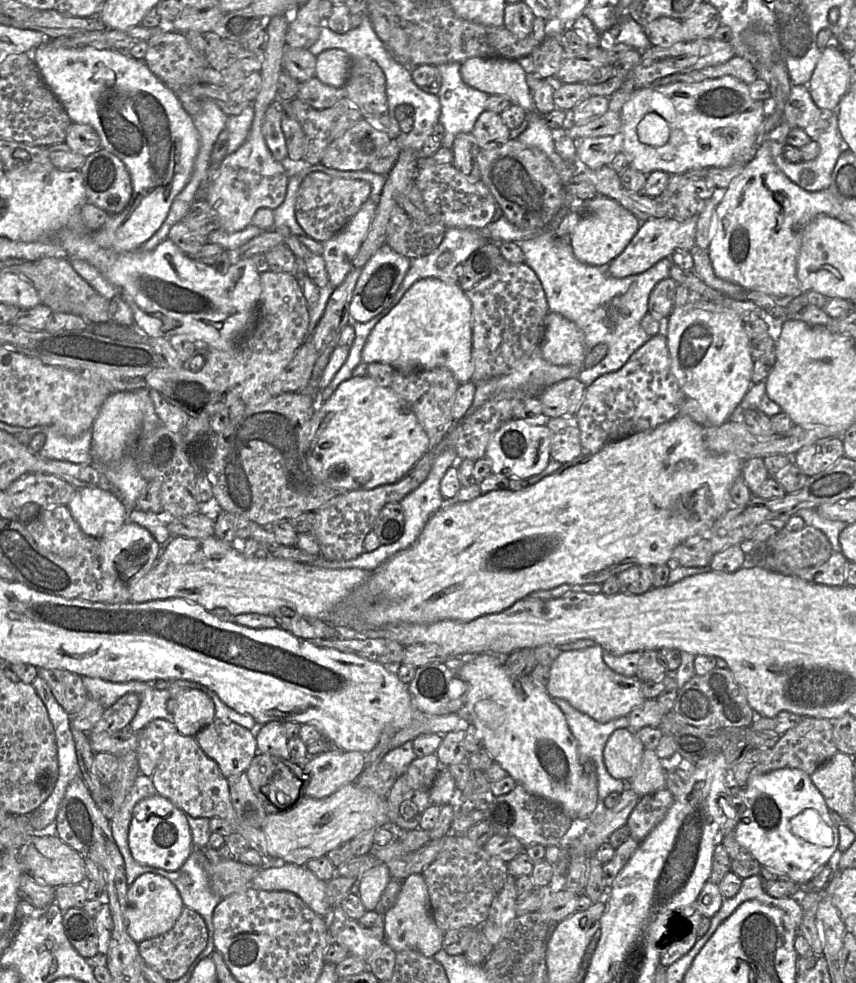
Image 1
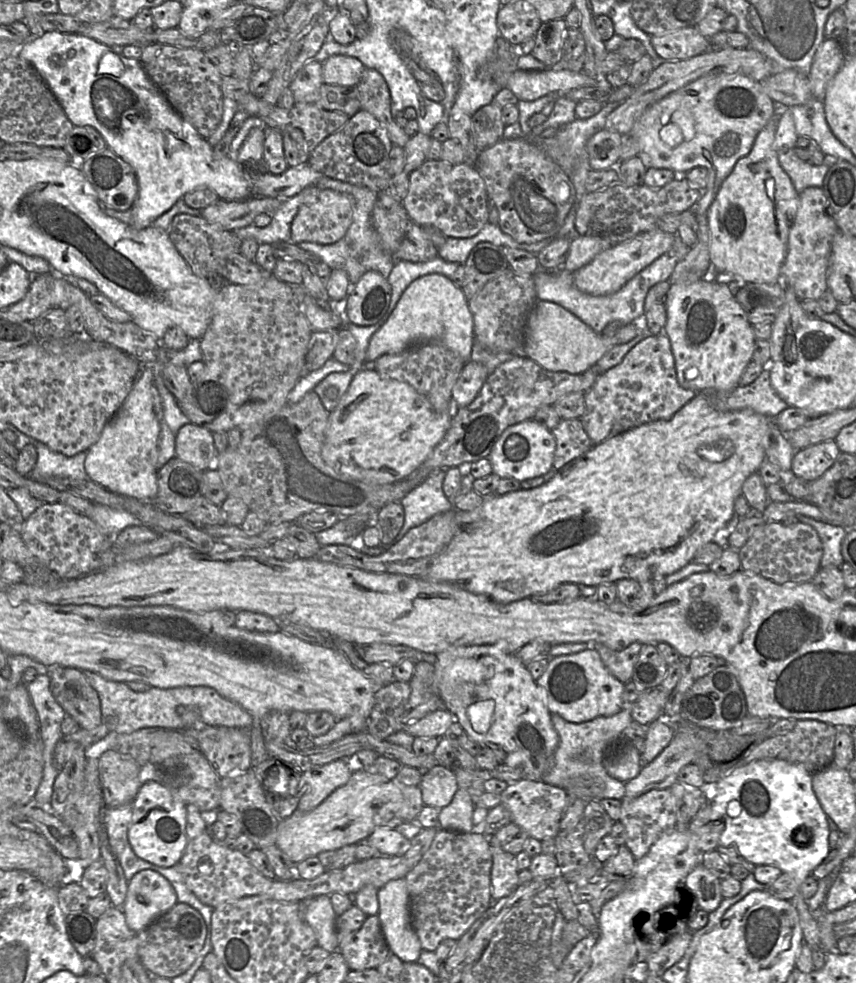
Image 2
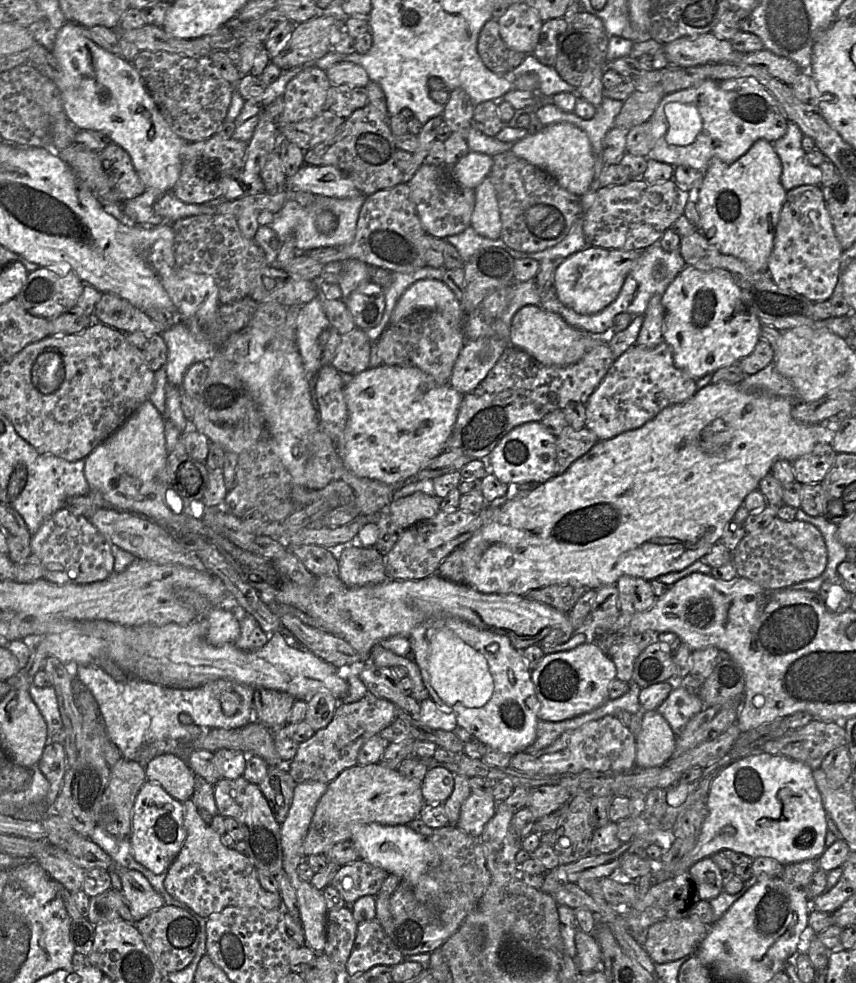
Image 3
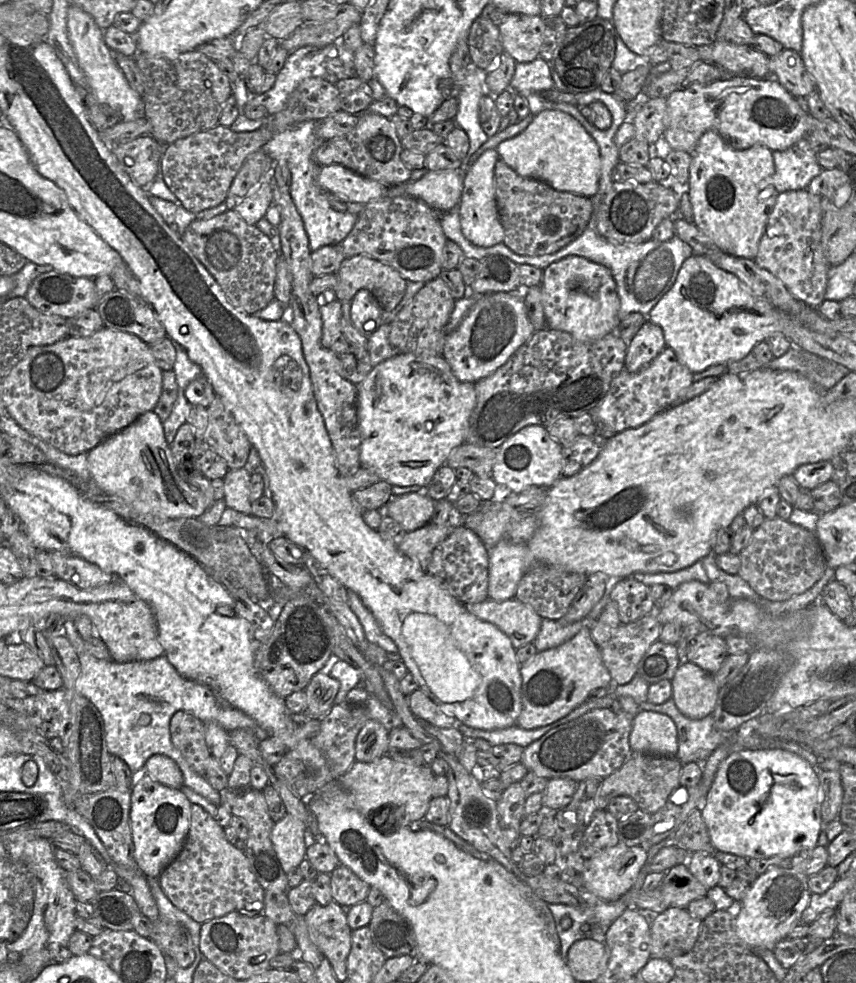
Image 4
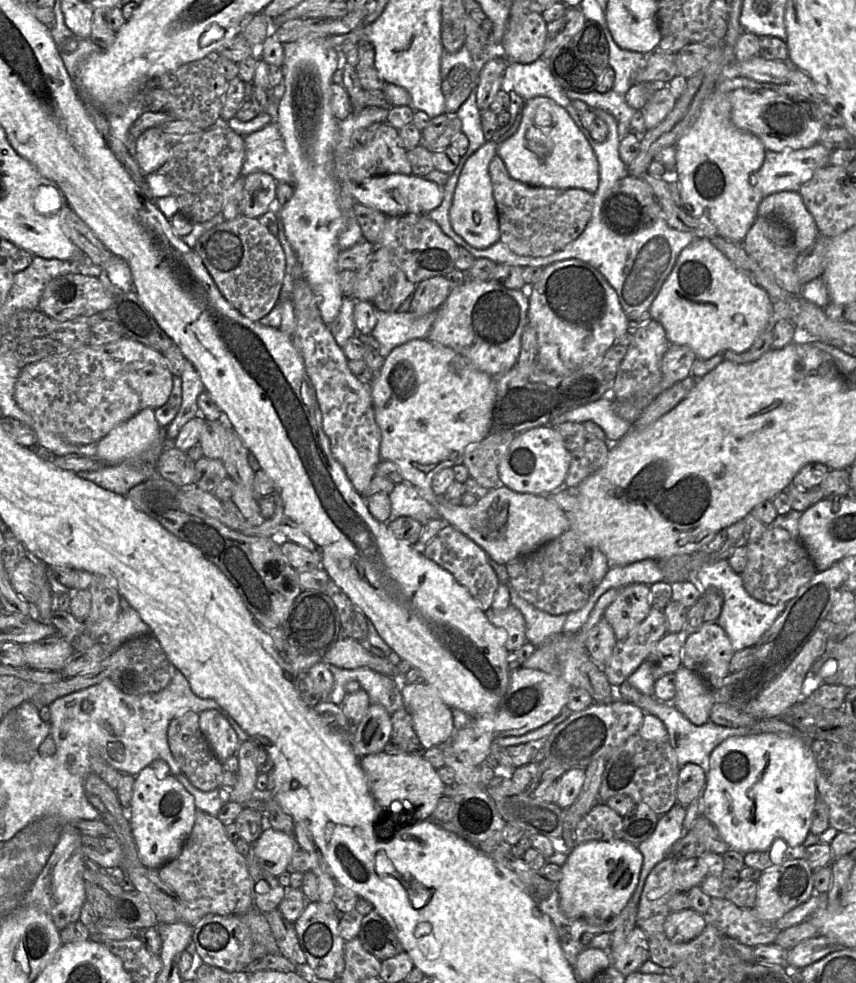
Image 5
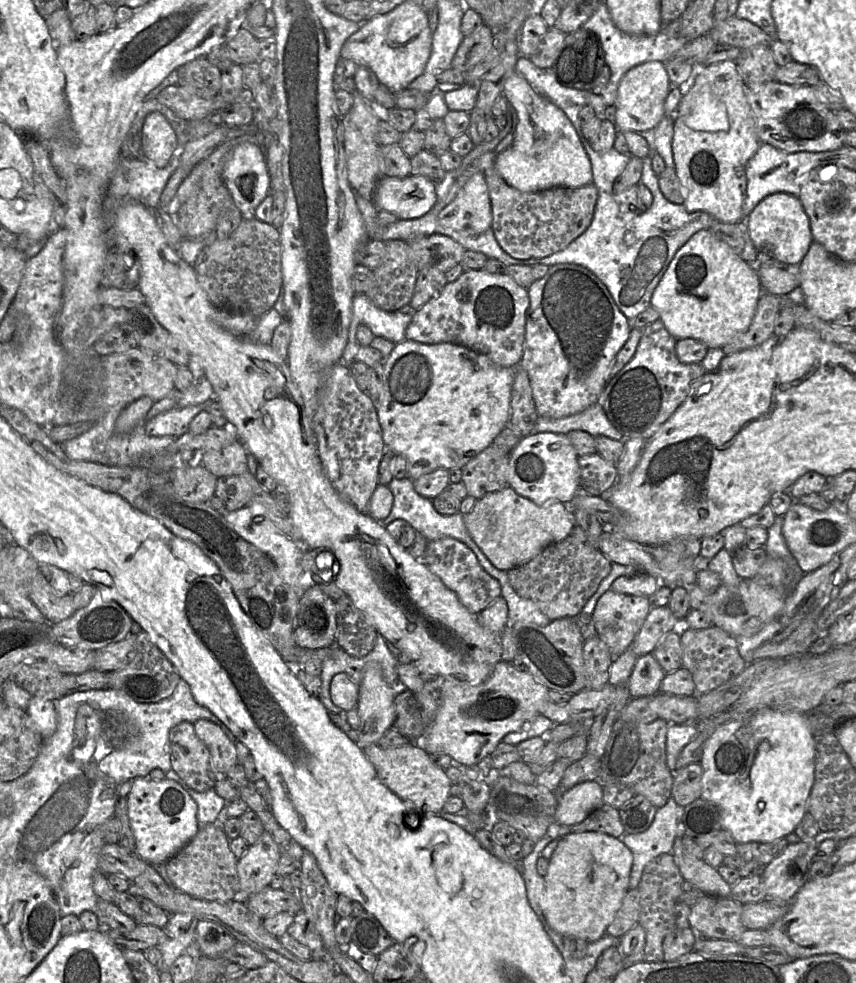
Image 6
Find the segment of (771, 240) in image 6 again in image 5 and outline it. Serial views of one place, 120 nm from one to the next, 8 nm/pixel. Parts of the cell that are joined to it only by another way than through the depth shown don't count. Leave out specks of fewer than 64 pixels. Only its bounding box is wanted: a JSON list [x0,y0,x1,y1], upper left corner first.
[757,191,819,252]

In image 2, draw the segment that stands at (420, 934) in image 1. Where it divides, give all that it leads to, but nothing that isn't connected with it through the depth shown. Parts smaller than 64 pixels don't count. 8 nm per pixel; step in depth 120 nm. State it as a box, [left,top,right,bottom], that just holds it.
[377,879,423,963]

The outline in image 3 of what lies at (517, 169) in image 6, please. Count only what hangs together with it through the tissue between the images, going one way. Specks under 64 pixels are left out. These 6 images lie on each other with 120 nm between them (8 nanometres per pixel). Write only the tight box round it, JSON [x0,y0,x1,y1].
[510,123,594,197]

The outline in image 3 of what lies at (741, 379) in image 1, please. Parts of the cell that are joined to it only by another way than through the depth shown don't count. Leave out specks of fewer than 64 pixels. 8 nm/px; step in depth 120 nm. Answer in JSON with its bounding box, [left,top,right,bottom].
[662,266,762,380]

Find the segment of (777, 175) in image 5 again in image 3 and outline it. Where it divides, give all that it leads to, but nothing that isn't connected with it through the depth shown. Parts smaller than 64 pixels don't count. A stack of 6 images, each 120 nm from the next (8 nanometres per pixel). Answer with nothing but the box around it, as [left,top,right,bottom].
[773,121,821,192]

